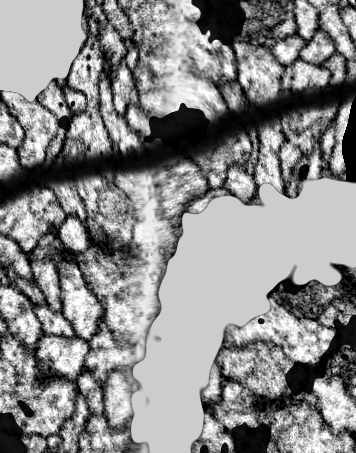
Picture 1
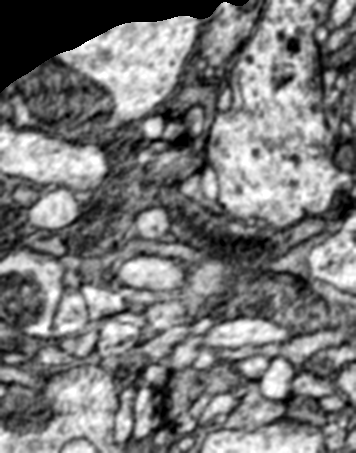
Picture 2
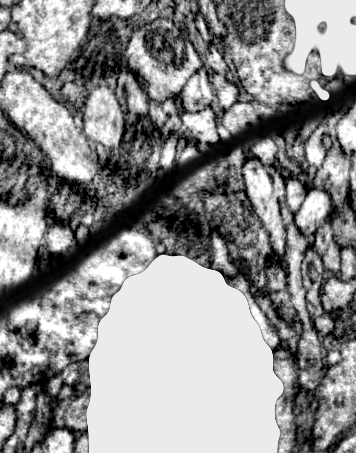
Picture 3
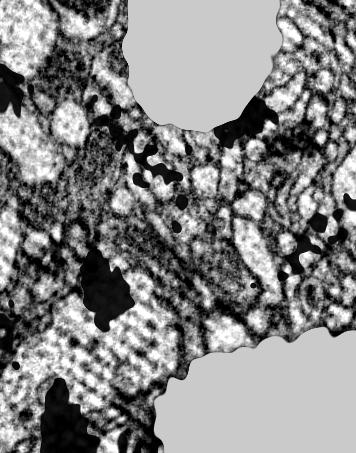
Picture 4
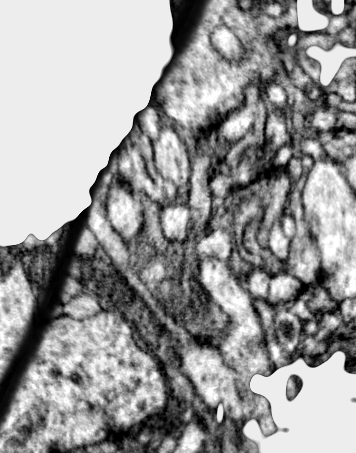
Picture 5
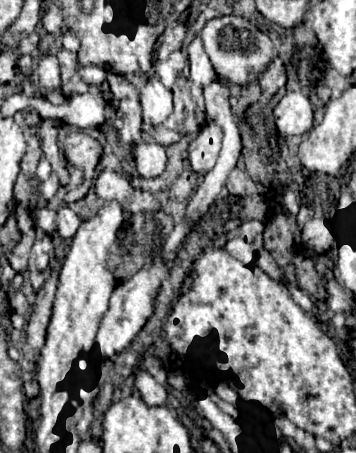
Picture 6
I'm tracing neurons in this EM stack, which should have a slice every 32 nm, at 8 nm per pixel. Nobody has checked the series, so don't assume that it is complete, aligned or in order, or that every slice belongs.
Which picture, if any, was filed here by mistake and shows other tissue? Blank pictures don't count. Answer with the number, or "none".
1

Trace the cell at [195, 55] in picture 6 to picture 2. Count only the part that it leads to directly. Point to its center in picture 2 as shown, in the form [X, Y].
[73, 314]

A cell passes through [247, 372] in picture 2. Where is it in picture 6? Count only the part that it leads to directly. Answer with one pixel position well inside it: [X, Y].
[69, 222]

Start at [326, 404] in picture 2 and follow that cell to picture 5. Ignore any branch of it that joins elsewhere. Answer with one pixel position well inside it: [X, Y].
[329, 322]

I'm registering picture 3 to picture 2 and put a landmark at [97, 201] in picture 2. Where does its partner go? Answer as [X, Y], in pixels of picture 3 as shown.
[113, 168]

